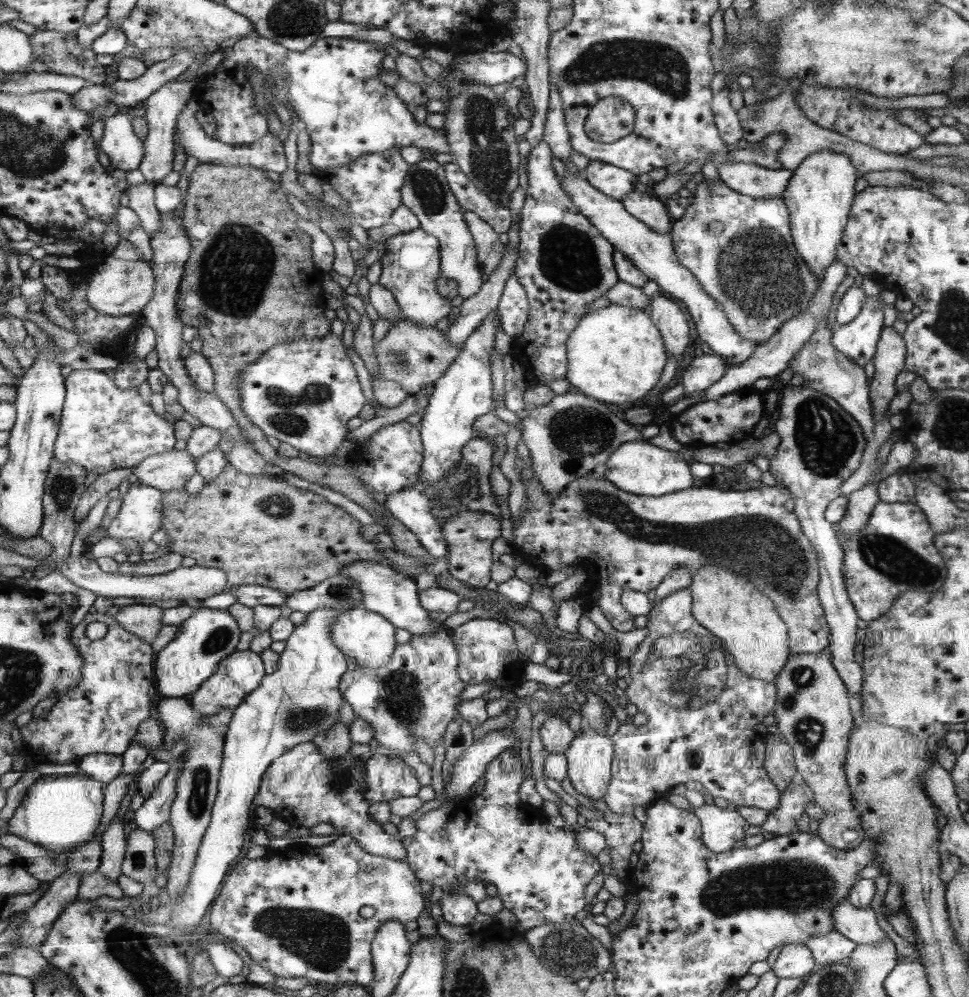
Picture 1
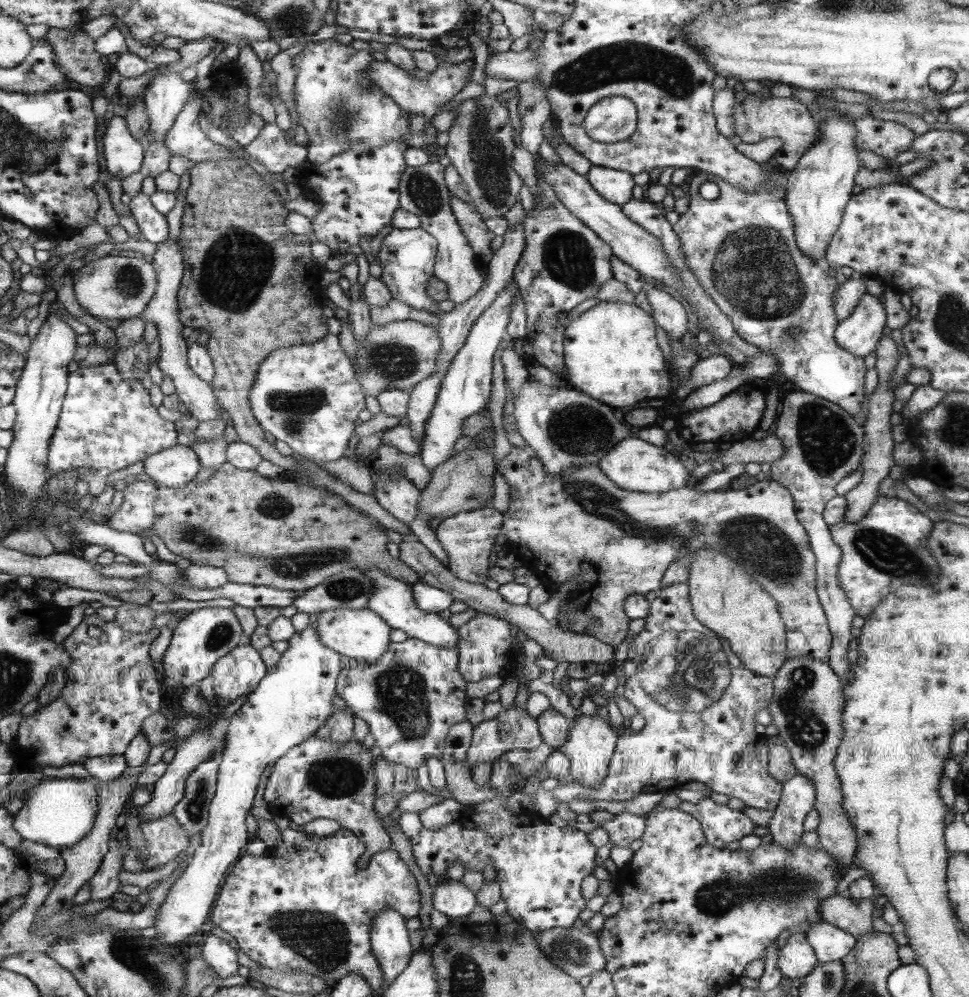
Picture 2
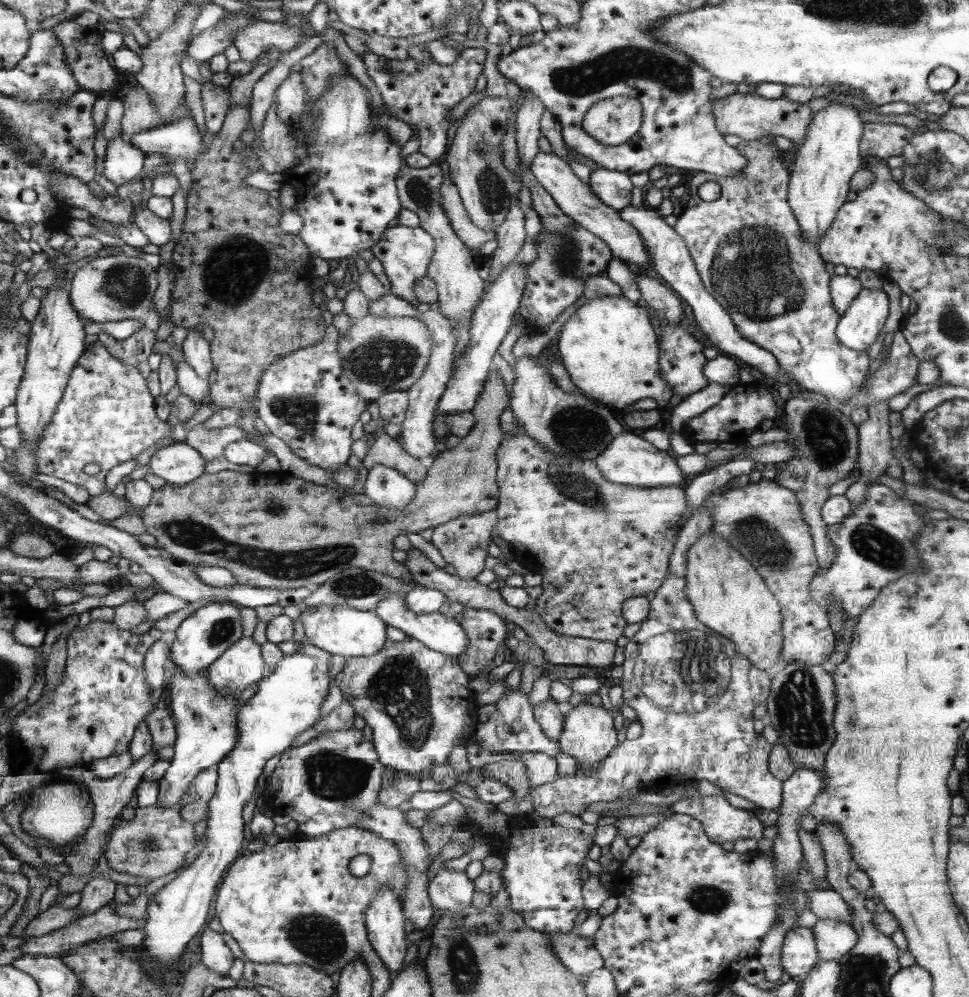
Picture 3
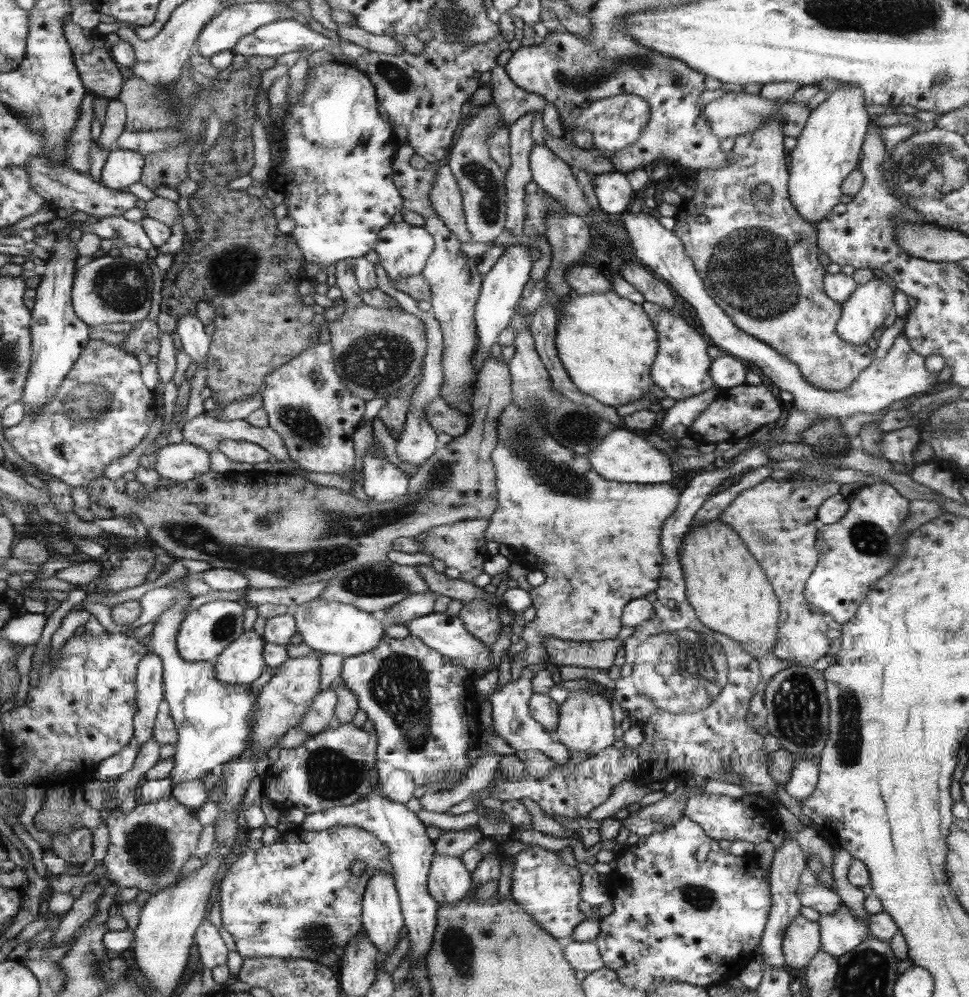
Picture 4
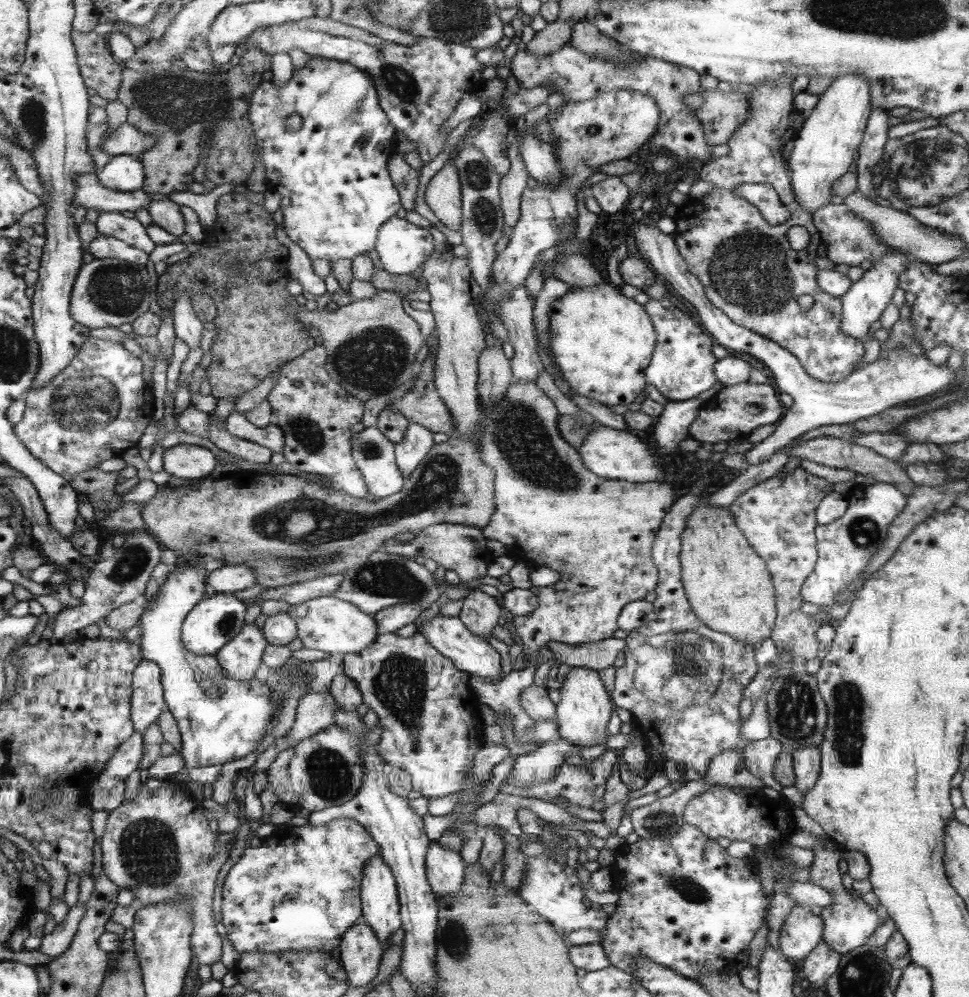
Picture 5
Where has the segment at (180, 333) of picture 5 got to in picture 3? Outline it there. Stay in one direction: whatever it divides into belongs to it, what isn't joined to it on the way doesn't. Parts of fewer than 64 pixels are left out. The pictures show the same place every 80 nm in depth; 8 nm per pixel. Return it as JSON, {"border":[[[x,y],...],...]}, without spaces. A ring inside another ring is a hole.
{"border":[[[187,328],[188,335],[181,346],[187,363],[204,379],[208,380],[212,370],[211,344],[202,337],[202,333]]]}

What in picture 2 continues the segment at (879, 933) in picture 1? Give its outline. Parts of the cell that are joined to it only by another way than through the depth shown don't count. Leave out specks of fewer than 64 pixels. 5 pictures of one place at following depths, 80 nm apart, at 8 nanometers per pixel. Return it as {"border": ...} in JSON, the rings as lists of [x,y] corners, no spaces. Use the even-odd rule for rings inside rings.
{"border":[[[836,894],[818,905],[818,921],[832,924],[856,938],[856,941],[866,933],[876,932],[872,927],[874,904],[871,898],[866,898],[860,904],[854,904],[849,896]]]}

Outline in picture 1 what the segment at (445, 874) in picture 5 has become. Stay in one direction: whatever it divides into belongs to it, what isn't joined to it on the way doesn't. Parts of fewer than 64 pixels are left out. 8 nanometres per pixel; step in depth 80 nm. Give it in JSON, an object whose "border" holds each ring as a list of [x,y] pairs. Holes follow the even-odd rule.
{"border":[[[463,891],[445,892],[438,902],[443,919],[453,926],[468,927],[474,921],[480,909],[473,897],[468,897]]]}

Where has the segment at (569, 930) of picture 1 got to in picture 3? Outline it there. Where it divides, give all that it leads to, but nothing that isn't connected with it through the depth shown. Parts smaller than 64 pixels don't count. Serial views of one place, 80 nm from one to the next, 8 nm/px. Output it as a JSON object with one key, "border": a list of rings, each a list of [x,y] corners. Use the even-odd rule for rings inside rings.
{"border":[[[549,934],[550,942],[558,959],[575,976],[589,976],[593,971],[604,967],[604,960],[594,948],[593,938],[570,934]]]}

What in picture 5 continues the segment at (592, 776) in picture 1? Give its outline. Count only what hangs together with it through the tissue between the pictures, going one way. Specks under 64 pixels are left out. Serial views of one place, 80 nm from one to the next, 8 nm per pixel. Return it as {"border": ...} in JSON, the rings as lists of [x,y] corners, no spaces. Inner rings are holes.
{"border":[[[582,666],[570,667],[570,674],[559,689],[560,702],[556,704],[555,721],[559,732],[558,738],[564,738],[568,744],[576,744],[578,748],[604,745],[607,742],[606,728],[610,714],[614,710],[613,700],[610,700],[610,694],[606,692],[598,676],[598,670]]]}

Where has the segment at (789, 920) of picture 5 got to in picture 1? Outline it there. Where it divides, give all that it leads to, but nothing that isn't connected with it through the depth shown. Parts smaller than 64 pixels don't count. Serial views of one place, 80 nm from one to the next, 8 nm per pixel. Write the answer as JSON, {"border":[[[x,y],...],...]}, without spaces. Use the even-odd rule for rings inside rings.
{"border":[[[788,944],[782,948],[771,970],[778,979],[803,979],[810,976],[815,967],[812,951],[805,944]]]}

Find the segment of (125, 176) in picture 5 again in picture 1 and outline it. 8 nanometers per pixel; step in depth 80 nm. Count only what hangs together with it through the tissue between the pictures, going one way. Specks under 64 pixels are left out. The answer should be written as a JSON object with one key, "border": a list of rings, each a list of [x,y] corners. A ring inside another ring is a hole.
{"border":[[[117,112],[105,117],[104,131],[100,142],[102,152],[111,168],[129,172],[136,170],[145,158],[144,141],[133,128],[132,115]]]}

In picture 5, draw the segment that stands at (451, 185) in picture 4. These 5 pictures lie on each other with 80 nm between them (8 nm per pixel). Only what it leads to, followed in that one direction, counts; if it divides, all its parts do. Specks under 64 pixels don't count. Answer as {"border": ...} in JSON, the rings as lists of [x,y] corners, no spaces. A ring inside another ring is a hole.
{"border":[[[452,158],[428,182],[425,201],[442,224],[461,232],[461,177]]]}

